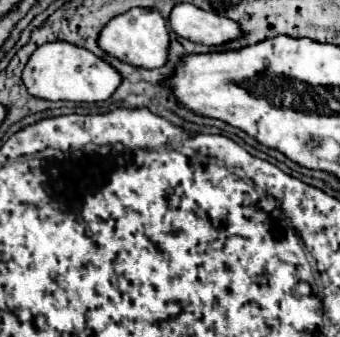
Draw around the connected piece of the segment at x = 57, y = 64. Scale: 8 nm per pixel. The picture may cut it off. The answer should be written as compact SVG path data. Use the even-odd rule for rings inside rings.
M65 41L45 43L35 49L29 63L23 69L23 85L27 87L29 95L47 101L105 101L111 93L119 87L121 79L119 73L105 63L103 59L95 57L91 51L75 47Z

